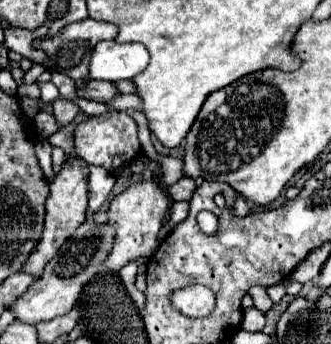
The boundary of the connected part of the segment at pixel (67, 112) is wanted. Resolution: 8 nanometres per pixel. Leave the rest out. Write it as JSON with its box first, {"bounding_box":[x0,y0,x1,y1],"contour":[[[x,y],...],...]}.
{"bounding_box":[52,97,80,127],"contour":[[[64,97],[54,99],[52,111],[54,111],[54,115],[56,115],[56,121],[58,121],[62,127],[68,125],[68,123],[72,123],[74,117],[80,113],[78,105],[76,105],[74,101],[70,101],[70,99],[64,99]]]}

